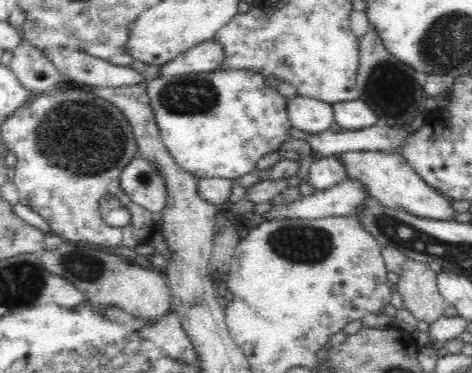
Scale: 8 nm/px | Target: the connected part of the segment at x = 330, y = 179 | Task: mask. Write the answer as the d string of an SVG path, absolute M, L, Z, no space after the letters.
M320 156L311 163L307 181L316 190L326 191L346 177L346 164L338 156Z

